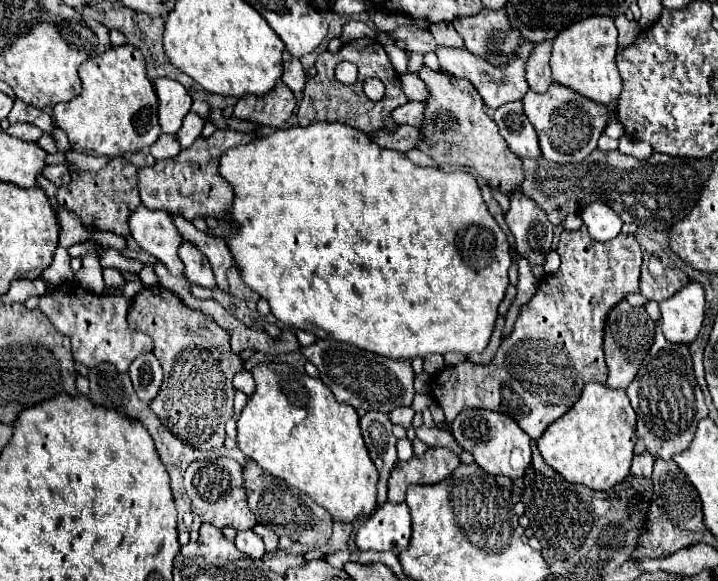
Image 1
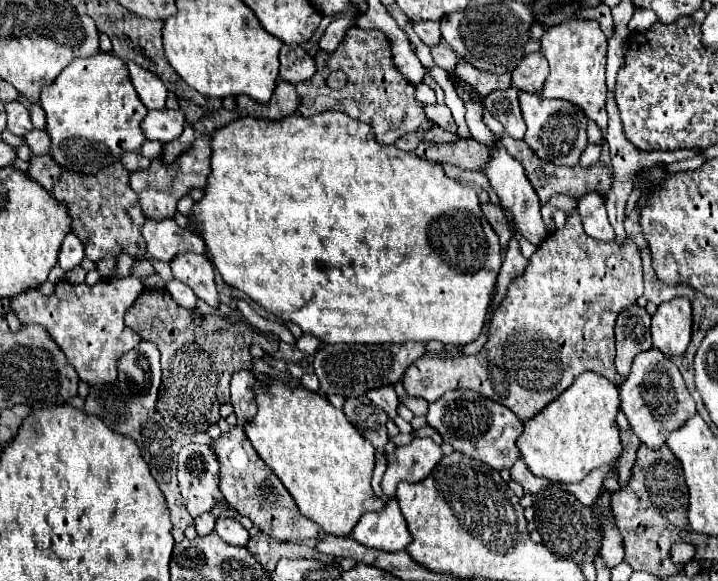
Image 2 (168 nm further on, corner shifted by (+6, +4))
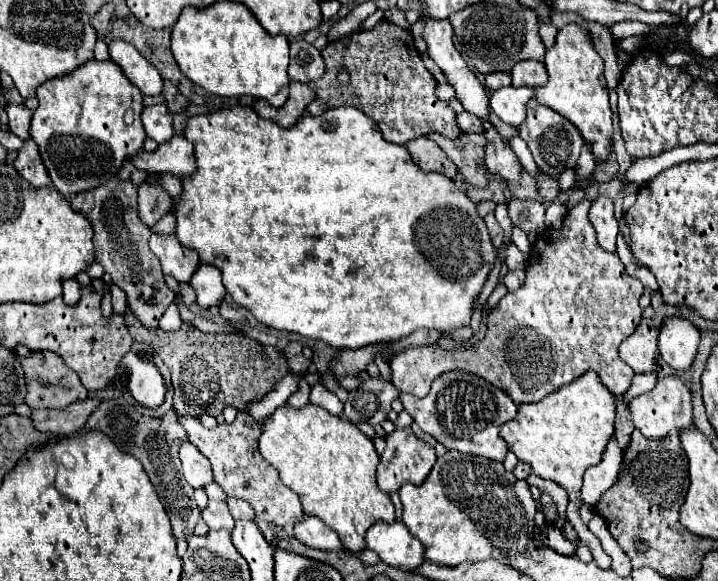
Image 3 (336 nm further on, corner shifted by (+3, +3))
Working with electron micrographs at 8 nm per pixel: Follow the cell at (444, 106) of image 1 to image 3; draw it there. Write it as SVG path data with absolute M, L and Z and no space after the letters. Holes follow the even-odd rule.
M417 136L417 138L409 140L407 150L409 150L413 162L425 172L441 172L447 178L455 178L459 172L457 166L449 160L449 156L433 140L429 140L425 136Z

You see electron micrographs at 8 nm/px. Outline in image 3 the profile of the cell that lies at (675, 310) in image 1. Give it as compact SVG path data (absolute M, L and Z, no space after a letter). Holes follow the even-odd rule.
M667 318L659 330L659 354L675 370L687 370L697 356L699 330L685 318Z

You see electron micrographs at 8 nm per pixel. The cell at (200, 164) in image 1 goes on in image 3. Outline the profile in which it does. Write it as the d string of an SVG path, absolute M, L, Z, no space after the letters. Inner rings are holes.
M141 184L139 186L139 218L143 224L153 226L171 210L171 196L155 184Z

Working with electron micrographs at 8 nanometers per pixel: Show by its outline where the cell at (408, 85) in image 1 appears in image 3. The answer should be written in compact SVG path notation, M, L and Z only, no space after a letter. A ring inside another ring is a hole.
M443 76L437 78L437 94L439 94L439 98L443 98L443 100L453 100L453 98L455 98L455 90L447 84L447 80L445 80Z

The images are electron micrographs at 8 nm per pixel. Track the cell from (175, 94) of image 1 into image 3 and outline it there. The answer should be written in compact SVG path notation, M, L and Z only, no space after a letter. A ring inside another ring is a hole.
M113 40L109 42L109 56L115 64L121 66L123 74L143 92L149 96L161 94L163 82L157 72L157 68L145 60L135 46L131 46L125 40Z

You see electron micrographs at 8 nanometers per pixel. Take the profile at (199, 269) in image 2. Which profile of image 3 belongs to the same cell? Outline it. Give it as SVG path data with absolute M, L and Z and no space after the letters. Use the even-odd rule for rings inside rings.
M201 264L199 270L195 272L195 278L191 280L191 286L197 294L197 304L201 308L211 308L211 306L221 306L227 290L221 282L221 270L213 268L209 264Z

